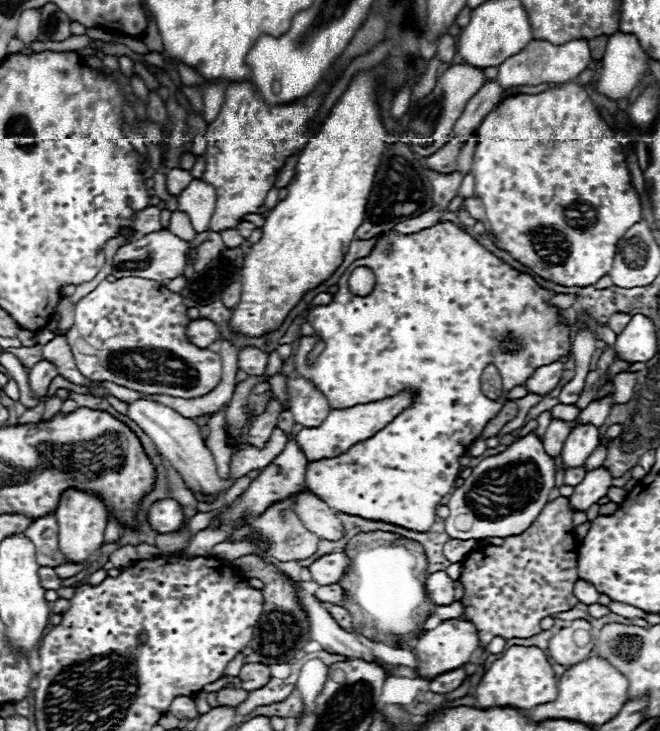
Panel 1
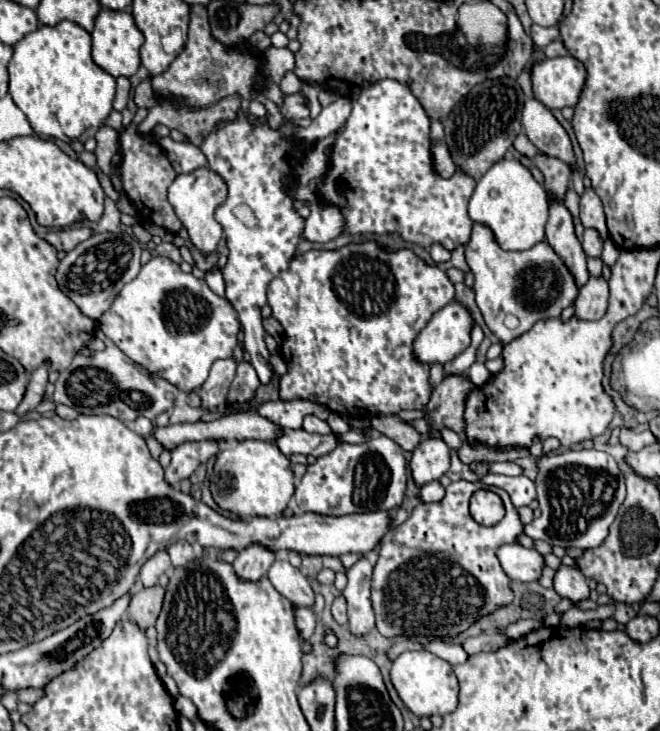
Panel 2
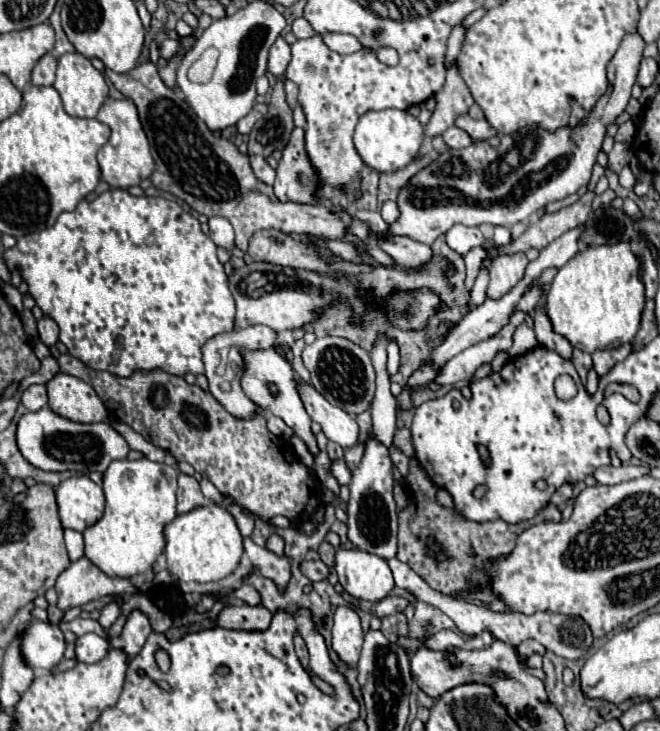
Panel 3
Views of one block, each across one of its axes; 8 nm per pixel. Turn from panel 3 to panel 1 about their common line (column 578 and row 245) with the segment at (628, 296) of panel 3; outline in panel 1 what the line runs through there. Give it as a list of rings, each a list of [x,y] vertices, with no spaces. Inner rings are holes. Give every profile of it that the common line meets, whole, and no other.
[[[360,72],[354,76],[350,88],[342,94],[342,98],[336,102],[336,106],[332,108],[330,116],[326,118],[326,122],[322,124],[322,130],[320,134],[304,148],[304,152],[300,154],[300,160],[296,164],[296,172],[294,172],[294,178],[290,180],[288,184],[288,196],[266,216],[266,224],[262,226],[262,240],[258,240],[256,244],[252,244],[250,252],[246,254],[244,258],[244,266],[242,266],[242,294],[240,294],[240,302],[232,308],[232,316],[228,320],[228,326],[230,326],[230,332],[232,334],[242,334],[242,336],[264,336],[268,332],[274,332],[282,326],[284,318],[294,310],[294,306],[302,300],[302,296],[308,292],[308,290],[314,290],[318,288],[320,284],[324,284],[334,272],[336,268],[342,264],[342,256],[348,252],[348,246],[356,234],[356,230],[360,228],[360,224],[364,222],[366,218],[366,204],[368,204],[368,198],[370,198],[370,192],[372,192],[372,184],[374,184],[374,172],[378,170],[380,162],[382,162],[382,156],[384,156],[384,148],[386,144],[390,142],[388,138],[388,131],[385,129],[382,122],[380,122],[380,114],[378,114],[378,106],[376,106],[376,76],[374,72]]]

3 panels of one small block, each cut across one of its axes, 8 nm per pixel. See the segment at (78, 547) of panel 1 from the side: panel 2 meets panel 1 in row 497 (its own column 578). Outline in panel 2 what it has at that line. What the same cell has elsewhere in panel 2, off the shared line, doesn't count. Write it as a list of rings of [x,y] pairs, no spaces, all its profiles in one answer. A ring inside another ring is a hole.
[[[572,56],[544,58],[532,64],[532,92],[546,108],[576,106],[586,70]]]

